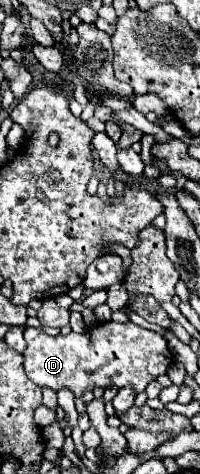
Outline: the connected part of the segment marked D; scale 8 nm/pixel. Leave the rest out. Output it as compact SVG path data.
M106 321L94 327L88 327L84 333L56 335L50 337L40 329L26 327L24 339L28 343L24 351L24 369L26 375L38 387L50 387L60 391L68 387L76 397L82 397L94 387L134 387L136 393L142 393L150 381L164 375L174 361L166 339L150 329L142 329L134 323L116 323Z

